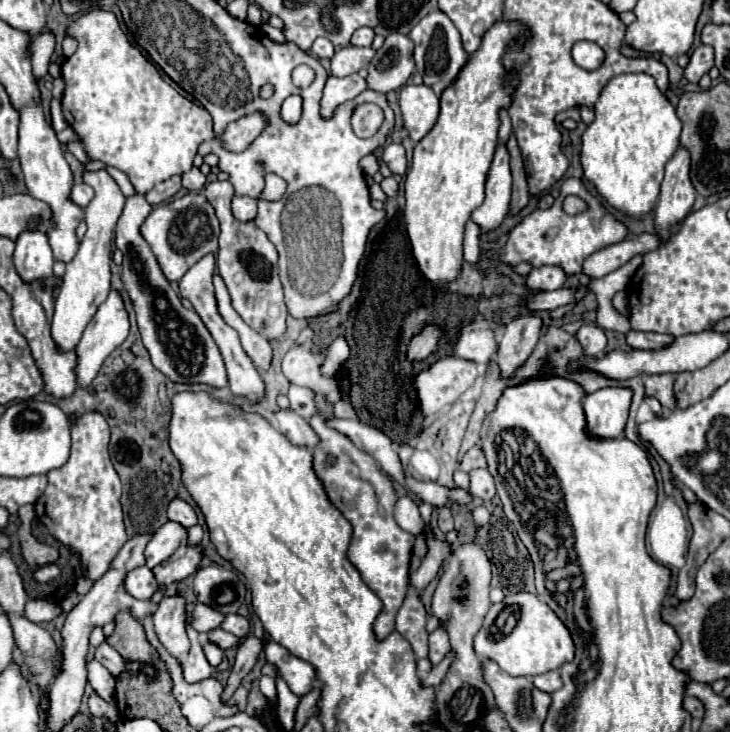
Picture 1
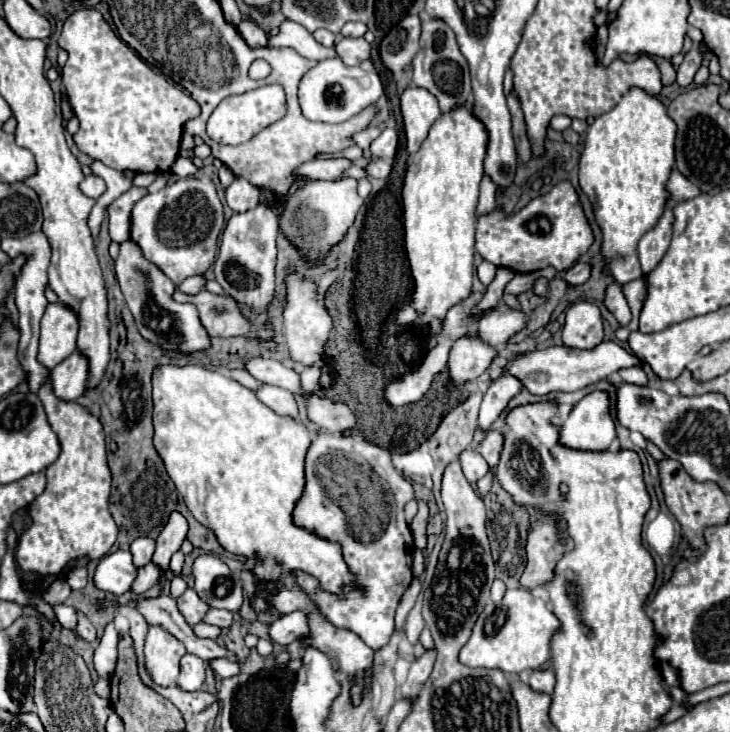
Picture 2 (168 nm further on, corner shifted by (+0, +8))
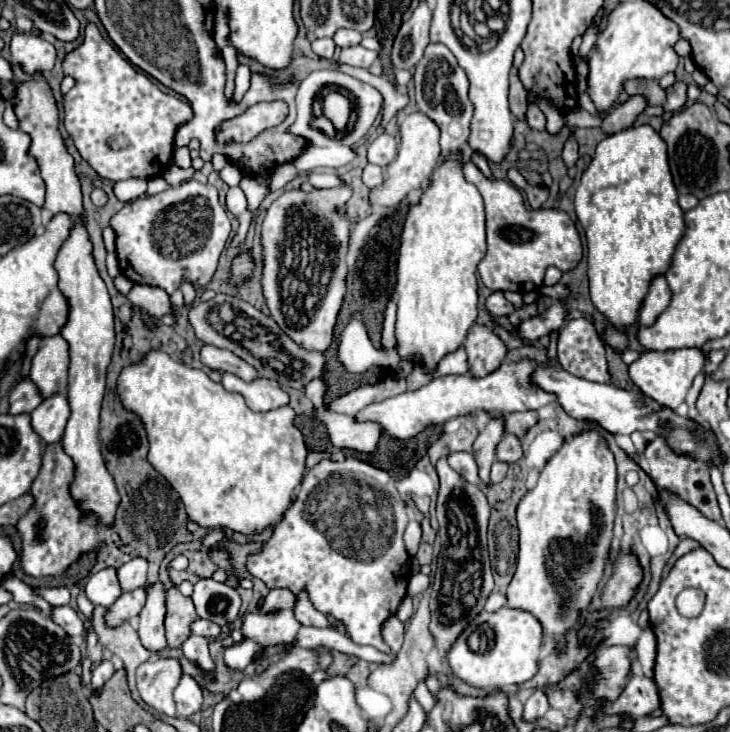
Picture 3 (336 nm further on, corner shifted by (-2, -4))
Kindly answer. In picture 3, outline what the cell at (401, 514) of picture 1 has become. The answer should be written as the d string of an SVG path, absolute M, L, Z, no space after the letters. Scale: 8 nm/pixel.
M409 522L407 524L407 530L405 530L405 546L407 546L407 552L411 556L415 556L419 544L421 544L421 526L419 526L419 522Z

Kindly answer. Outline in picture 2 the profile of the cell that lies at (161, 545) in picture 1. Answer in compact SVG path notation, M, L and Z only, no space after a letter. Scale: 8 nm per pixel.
M137 538L131 544L131 554L133 554L133 562L139 566L145 566L155 552L155 540L153 538Z

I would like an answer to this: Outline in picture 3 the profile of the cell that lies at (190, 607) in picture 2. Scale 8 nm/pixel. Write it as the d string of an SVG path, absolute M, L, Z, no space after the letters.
M171 586L165 592L165 606L167 606L167 614L165 614L167 642L169 648L179 648L191 634L189 630L191 620L197 620L199 616L195 614L195 606L191 598L183 596L177 586Z

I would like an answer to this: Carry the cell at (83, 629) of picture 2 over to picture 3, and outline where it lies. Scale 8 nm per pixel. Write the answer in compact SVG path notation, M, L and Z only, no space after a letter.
M53 606L51 620L59 624L69 636L83 636L83 620L71 606Z

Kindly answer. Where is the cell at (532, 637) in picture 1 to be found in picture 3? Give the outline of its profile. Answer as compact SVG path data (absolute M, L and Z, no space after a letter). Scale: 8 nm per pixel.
M503 606L497 612L481 612L471 622L487 622L495 634L495 644L485 654L471 652L467 646L467 636L469 636L469 628L467 628L447 652L451 674L457 680L477 688L507 688L507 686L527 682L535 676L539 650L543 644L543 630L539 628L539 622L535 620L535 616L523 610L511 610Z

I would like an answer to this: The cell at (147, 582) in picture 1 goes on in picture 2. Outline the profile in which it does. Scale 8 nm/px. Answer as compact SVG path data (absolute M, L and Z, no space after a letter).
M129 550L111 552L99 560L95 572L95 586L111 592L113 596L123 596L131 590L133 580L137 578L137 566L133 564L133 556Z

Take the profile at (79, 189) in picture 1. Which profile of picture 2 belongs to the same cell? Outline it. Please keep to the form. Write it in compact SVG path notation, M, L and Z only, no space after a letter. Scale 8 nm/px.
M85 176L85 180L81 182L81 192L89 198L99 198L105 192L105 182L99 176Z

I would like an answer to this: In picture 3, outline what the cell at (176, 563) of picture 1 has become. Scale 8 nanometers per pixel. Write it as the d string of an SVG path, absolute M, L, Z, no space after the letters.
M137 588L135 592L123 592L113 606L105 612L105 624L109 628L117 628L131 618L139 616L139 612L145 606L145 588Z

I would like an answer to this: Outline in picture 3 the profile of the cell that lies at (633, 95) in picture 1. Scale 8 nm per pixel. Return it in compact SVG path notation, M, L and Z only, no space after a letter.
M645 124L639 128L627 128L599 142L593 162L583 172L575 192L575 214L587 238L591 302L609 322L601 332L601 340L617 354L623 354L629 346L629 336L623 334L625 328L637 320L651 280L669 270L675 248L685 232L683 210L677 204L677 192L667 168L667 146L659 140L659 134L651 126Z

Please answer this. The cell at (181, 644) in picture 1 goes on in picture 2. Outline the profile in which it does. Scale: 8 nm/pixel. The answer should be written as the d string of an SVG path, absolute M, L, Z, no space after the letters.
M149 626L145 640L147 670L161 686L175 684L179 676L179 660L187 654L185 646L161 626Z

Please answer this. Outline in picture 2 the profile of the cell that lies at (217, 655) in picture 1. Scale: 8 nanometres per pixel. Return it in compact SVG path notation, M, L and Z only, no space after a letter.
M211 658L211 660L209 660L209 666L211 666L211 670L213 670L219 678L235 676L235 674L239 674L239 672L241 672L241 670L239 670L239 666L237 666L235 662L227 660L227 658Z

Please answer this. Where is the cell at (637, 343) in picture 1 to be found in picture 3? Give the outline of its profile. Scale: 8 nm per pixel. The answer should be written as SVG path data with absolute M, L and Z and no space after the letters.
M681 348L681 350L669 350L669 352L643 352L641 358L629 366L629 376L633 384L647 398L653 398L665 408L677 410L679 404L685 402L685 396L693 384L693 378L699 372L703 372L703 366L705 366L705 356L699 348Z

